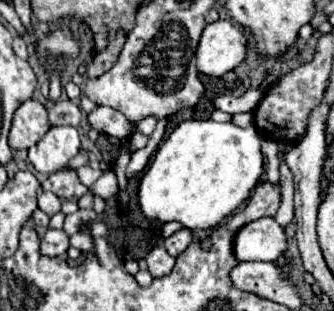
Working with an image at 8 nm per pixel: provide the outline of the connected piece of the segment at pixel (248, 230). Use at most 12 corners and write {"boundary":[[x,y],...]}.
{"boundary":[[275,218],[247,222],[235,232],[239,262],[275,262],[287,250]]}

